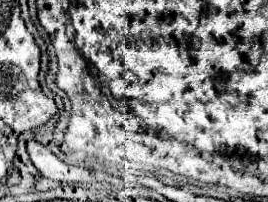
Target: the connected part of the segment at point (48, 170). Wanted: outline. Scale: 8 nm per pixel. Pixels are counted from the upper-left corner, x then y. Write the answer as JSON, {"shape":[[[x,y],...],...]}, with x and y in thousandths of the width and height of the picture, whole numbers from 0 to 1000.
{"shape":[[[127,688],[104,698],[104,757],[112,757],[127,827],[179,886],[246,896],[246,906],[343,906],[343,896],[358,896],[351,856],[336,837],[246,817],[187,738],[172,738],[157,708],[142,708]]]}

